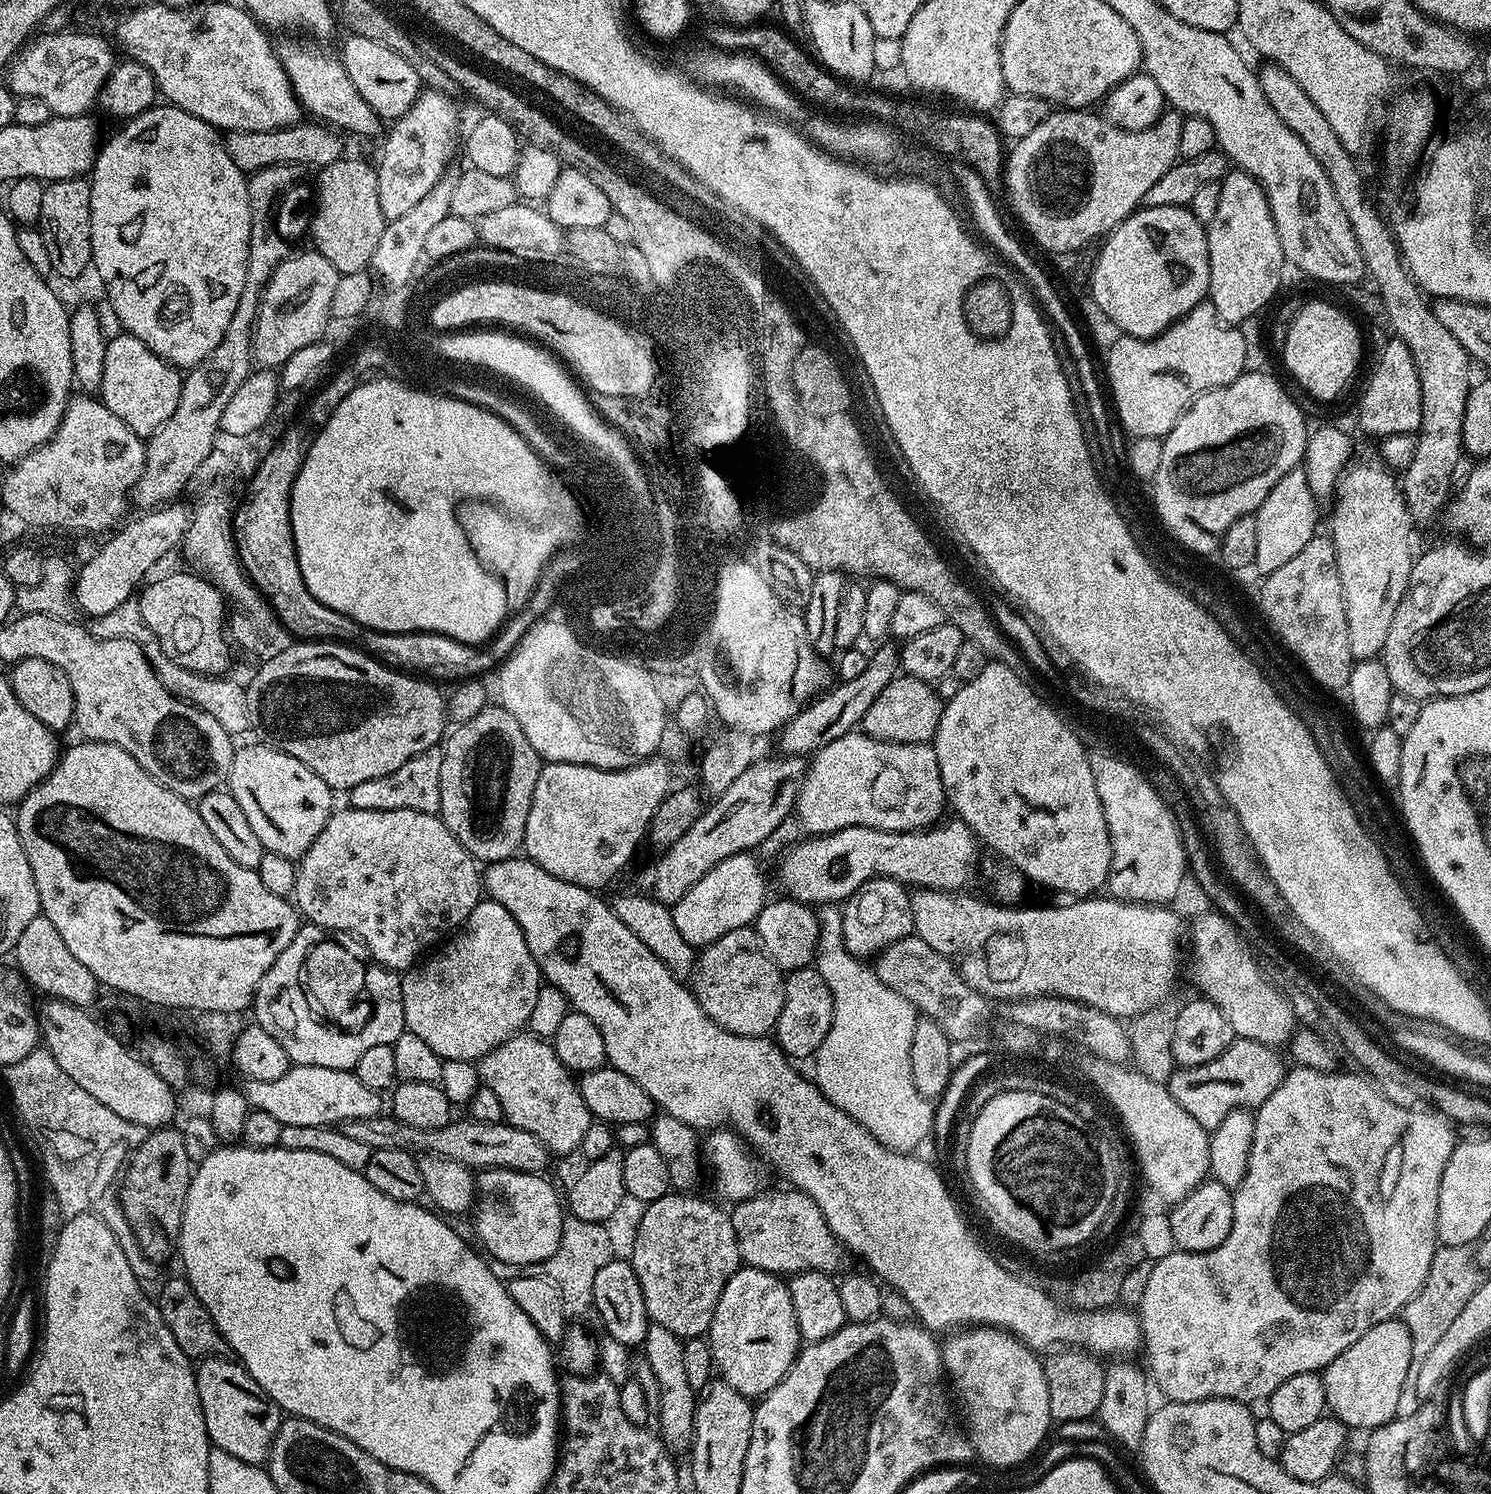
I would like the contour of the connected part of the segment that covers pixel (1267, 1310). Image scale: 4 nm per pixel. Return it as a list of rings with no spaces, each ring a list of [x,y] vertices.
[[[1293,1067],[1291,1070],[1285,1071],[1284,1080],[1278,1086],[1278,1090],[1274,1090],[1274,1094],[1270,1094],[1270,1098],[1266,1098],[1266,1102],[1262,1102],[1260,1107],[1255,1109],[1254,1115],[1254,1146],[1250,1146],[1250,1162],[1246,1166],[1246,1178],[1242,1178],[1242,1182],[1236,1189],[1232,1198],[1234,1206],[1234,1218],[1230,1226],[1230,1234],[1226,1234],[1226,1242],[1222,1242],[1222,1246],[1218,1246],[1209,1252],[1182,1252],[1175,1250],[1168,1257],[1162,1257],[1161,1260],[1155,1261],[1151,1271],[1150,1279],[1147,1281],[1145,1294],[1138,1305],[1138,1315],[1140,1317],[1140,1335],[1142,1337],[1142,1356],[1148,1359],[1146,1363],[1147,1371],[1150,1373],[1150,1380],[1153,1385],[1156,1384],[1165,1392],[1167,1399],[1172,1402],[1198,1402],[1199,1400],[1238,1400],[1241,1402],[1253,1402],[1252,1400],[1267,1401],[1270,1394],[1274,1394],[1274,1390],[1278,1390],[1278,1386],[1282,1386],[1282,1382],[1286,1382],[1286,1378],[1294,1378],[1294,1374],[1306,1374],[1307,1372],[1320,1372],[1327,1368],[1330,1362],[1334,1362],[1334,1358],[1338,1358],[1338,1354],[1342,1354],[1342,1350],[1346,1350],[1346,1346],[1350,1346],[1354,1342],[1358,1342],[1358,1338],[1362,1338],[1362,1334],[1366,1334],[1366,1330],[1370,1326],[1378,1326],[1378,1322],[1386,1322],[1401,1315],[1403,1306],[1406,1302],[1410,1302],[1410,1298],[1414,1298],[1414,1294],[1418,1294],[1420,1287],[1426,1282],[1426,1274],[1430,1274],[1430,1262],[1434,1258],[1438,1247],[1436,1238],[1436,1223],[1438,1222],[1438,1186],[1442,1186],[1442,1170],[1446,1170],[1446,1162],[1450,1162],[1450,1154],[1456,1149],[1458,1136],[1455,1136],[1453,1125],[1445,1120],[1443,1116],[1432,1110],[1417,1110],[1415,1107],[1403,1108],[1394,1102],[1390,1102],[1390,1098],[1386,1098],[1380,1093],[1380,1089],[1372,1083],[1371,1080],[1363,1075],[1355,1074],[1351,1076],[1348,1072],[1337,1070],[1335,1072],[1319,1072],[1318,1070],[1310,1070],[1309,1068]]]

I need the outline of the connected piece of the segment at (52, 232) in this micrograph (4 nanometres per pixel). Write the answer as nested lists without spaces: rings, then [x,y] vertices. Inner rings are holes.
[[[87,179],[53,180],[42,194],[38,227],[46,251],[50,254],[53,273],[64,280],[72,280],[84,271],[89,271],[92,262],[90,242],[90,190],[92,184]]]

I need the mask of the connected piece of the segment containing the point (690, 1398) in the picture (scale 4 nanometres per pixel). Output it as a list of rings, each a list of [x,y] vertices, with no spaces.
[[[649,1323],[646,1338],[642,1345],[644,1361],[654,1370],[654,1378],[658,1378],[658,1406],[654,1416],[660,1419],[658,1435],[668,1451],[673,1454],[687,1453],[692,1446],[692,1427],[696,1417],[698,1403],[697,1389],[690,1386],[686,1379],[686,1369],[682,1359],[684,1340],[674,1334],[674,1330],[666,1330],[666,1326]]]

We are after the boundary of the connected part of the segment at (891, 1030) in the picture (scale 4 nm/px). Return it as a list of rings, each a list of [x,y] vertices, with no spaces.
[[[824,906],[818,912],[820,918],[820,941],[816,947],[814,966],[822,978],[826,978],[826,986],[830,986],[830,994],[834,998],[834,1022],[830,1026],[830,1034],[826,1034],[826,1042],[816,1051],[816,1076],[814,1083],[838,1110],[850,1114],[854,1122],[858,1122],[882,1146],[893,1148],[895,1152],[905,1154],[916,1150],[916,1147],[932,1132],[933,1101],[922,1098],[918,1090],[914,1090],[914,1078],[910,1074],[910,1050],[914,1042],[914,1026],[918,1019],[916,1007],[902,994],[894,994],[886,982],[877,978],[875,971],[868,968],[863,959],[851,956],[846,950],[846,942],[842,938],[842,914],[836,906]]]

